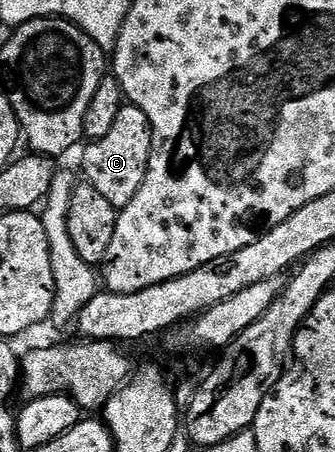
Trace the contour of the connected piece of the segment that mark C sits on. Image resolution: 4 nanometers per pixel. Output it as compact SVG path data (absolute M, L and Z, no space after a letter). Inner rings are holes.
M125 103L122 104L119 115L115 115L115 124L111 131L107 131L103 139L86 144L85 154L81 157L84 180L119 211L125 209L127 203L135 199L139 187L143 187L143 179L149 170L152 138L153 128L147 115L143 115L139 107Z

